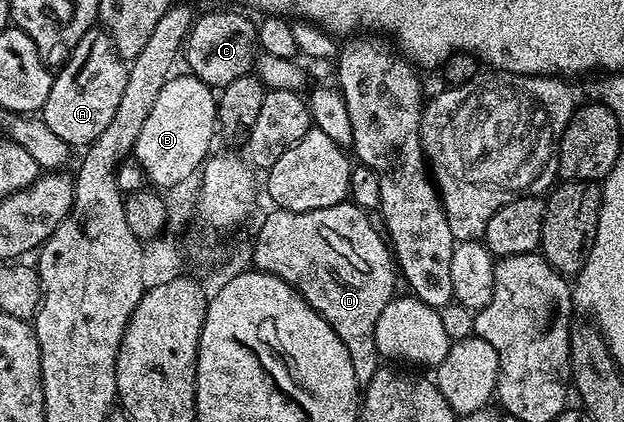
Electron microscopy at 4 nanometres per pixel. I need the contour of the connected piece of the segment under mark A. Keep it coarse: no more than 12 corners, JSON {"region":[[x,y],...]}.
{"region":[[102,26],[51,80],[45,125],[86,148],[113,121],[128,64]]}

